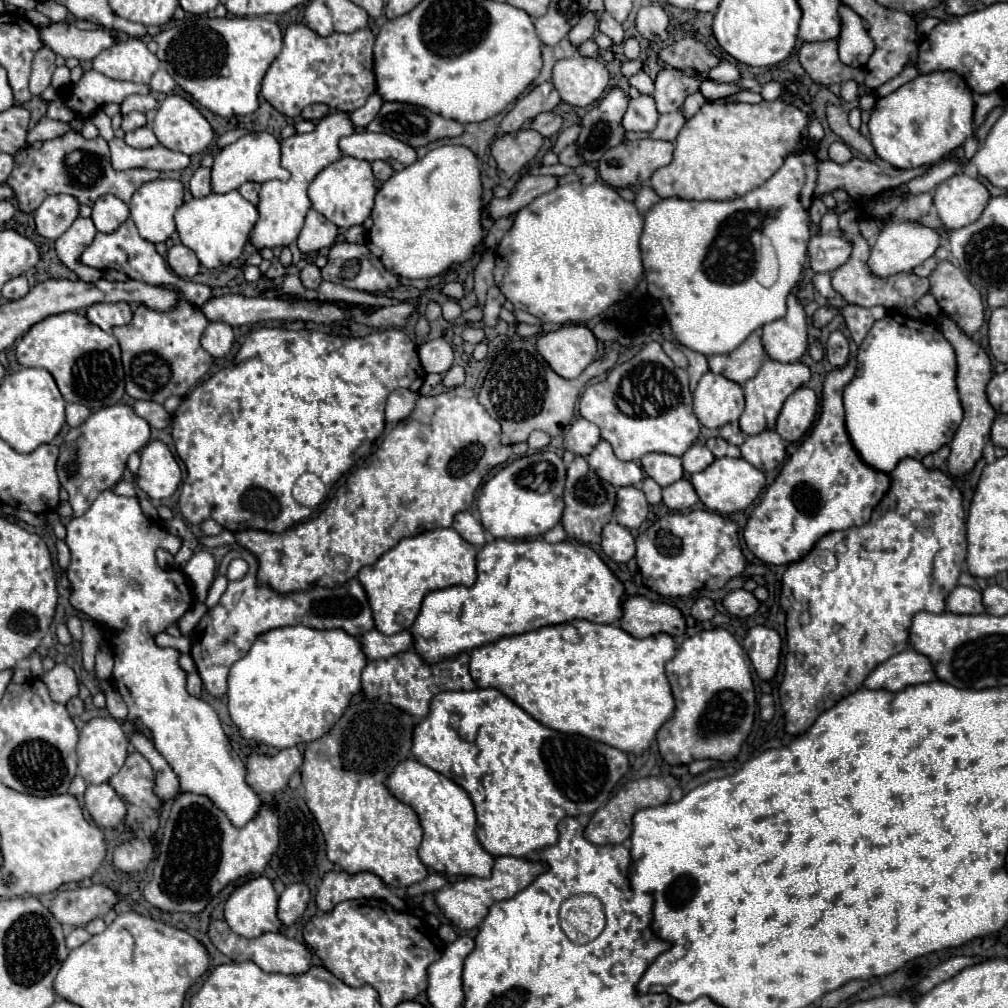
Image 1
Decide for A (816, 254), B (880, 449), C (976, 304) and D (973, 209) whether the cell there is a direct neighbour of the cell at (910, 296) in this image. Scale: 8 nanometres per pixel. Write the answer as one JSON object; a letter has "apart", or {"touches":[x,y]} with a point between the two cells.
{"A":{"touches":[851,253]},"B":{"touches":[904,315]},"C":{"touches":[929,284]},"D":"apart"}

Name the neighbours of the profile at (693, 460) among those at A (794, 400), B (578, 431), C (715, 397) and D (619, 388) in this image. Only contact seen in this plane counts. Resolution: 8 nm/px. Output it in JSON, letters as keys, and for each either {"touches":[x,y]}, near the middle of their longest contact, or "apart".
{"A":"apart","B":"apart","C":"apart","D":{"touches":[688,448]}}

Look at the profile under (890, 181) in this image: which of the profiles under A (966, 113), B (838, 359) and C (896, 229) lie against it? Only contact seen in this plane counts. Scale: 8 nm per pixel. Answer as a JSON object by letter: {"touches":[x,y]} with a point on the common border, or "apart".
{"A":{"touches":[895,167]},"B":"apart","C":"apart"}

